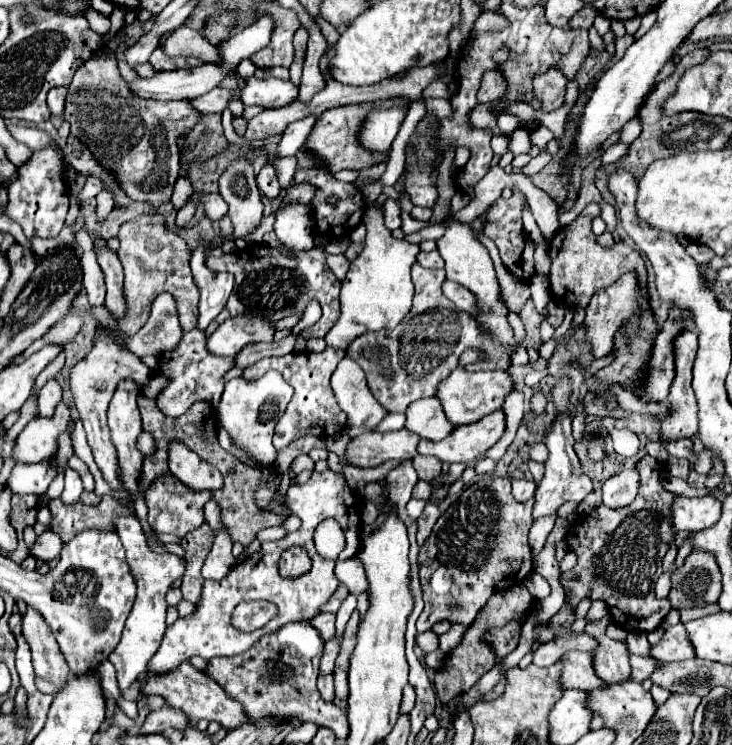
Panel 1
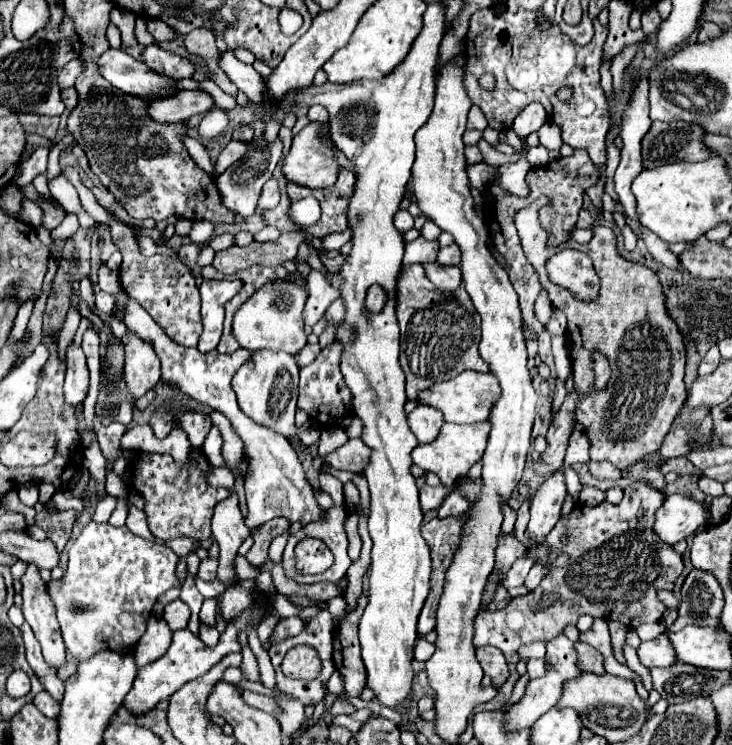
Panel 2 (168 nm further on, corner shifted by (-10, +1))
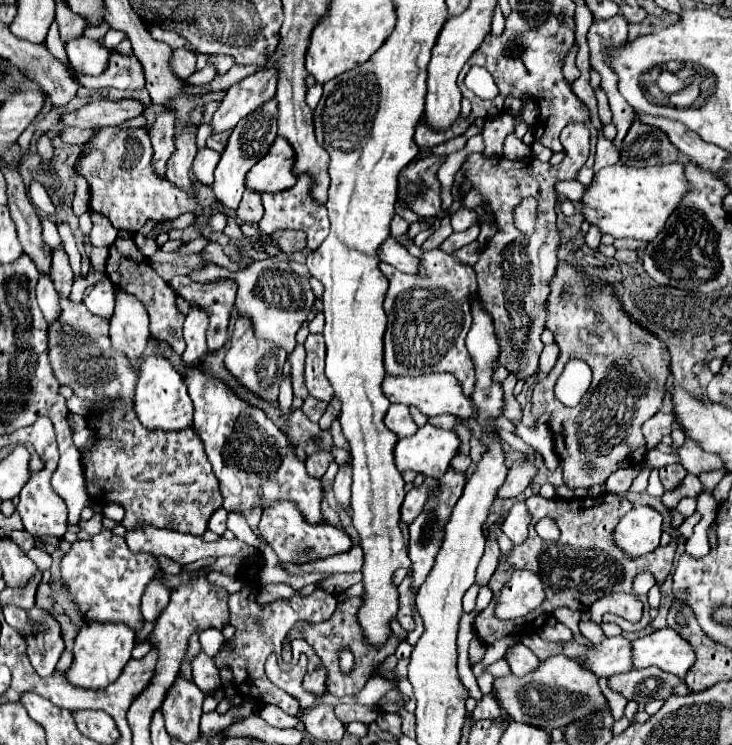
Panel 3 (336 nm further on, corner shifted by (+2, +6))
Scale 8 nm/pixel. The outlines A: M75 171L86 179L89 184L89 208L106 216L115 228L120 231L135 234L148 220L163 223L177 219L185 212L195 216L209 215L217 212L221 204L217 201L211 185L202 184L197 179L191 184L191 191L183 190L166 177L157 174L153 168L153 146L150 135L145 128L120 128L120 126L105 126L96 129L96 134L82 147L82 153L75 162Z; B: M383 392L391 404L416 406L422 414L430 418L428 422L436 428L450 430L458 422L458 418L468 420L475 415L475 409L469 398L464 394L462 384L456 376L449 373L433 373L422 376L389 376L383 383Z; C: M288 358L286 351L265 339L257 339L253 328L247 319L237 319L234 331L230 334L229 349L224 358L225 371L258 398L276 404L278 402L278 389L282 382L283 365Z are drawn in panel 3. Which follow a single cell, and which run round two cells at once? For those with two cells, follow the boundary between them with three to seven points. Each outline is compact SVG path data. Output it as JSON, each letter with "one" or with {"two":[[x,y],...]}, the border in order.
{"A":"one","B":{"two":[[430,418],[440,413],[450,413],[457,418]]},"C":"one"}

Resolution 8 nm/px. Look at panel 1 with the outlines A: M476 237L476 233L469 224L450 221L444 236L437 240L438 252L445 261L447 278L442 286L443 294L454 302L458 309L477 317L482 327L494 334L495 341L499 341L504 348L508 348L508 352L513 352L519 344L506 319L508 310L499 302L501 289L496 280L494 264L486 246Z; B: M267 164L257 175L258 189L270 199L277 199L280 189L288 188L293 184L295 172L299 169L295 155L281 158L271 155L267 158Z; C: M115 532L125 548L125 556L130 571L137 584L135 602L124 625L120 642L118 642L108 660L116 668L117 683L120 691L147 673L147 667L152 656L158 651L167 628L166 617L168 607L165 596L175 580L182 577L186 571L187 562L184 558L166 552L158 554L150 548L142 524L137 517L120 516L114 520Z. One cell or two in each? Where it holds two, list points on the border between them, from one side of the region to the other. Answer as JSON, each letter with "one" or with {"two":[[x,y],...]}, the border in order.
{"A":{"two":[[447,280],[455,281],[473,293],[477,300],[477,316]]},"B":{"two":[[267,162],[275,168],[275,176],[281,188]]},"C":"one"}

